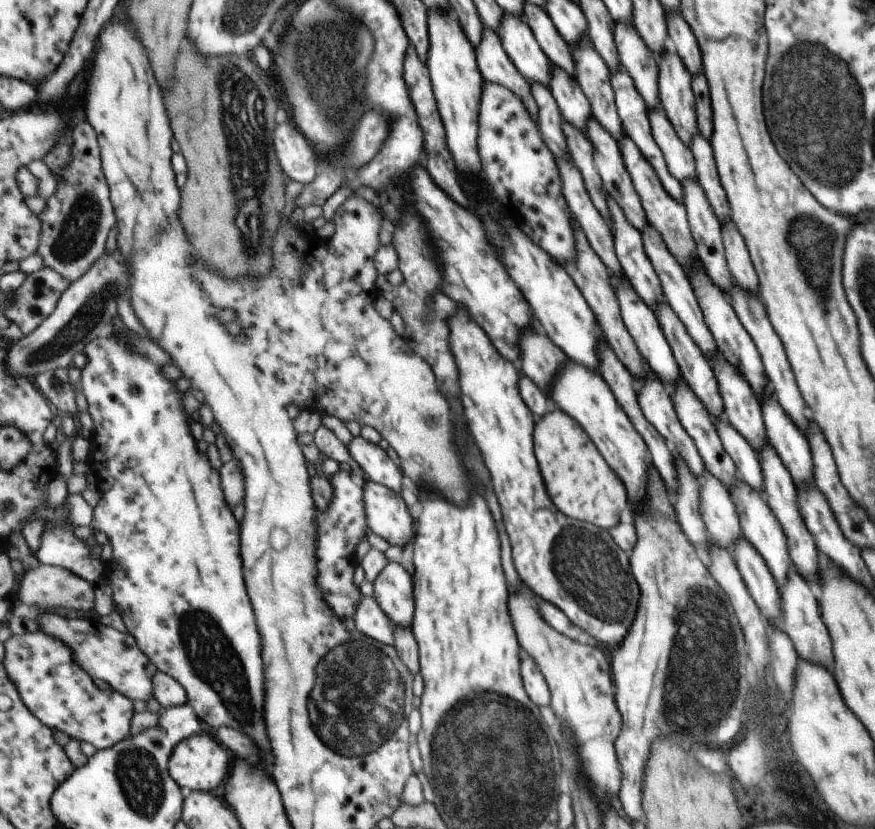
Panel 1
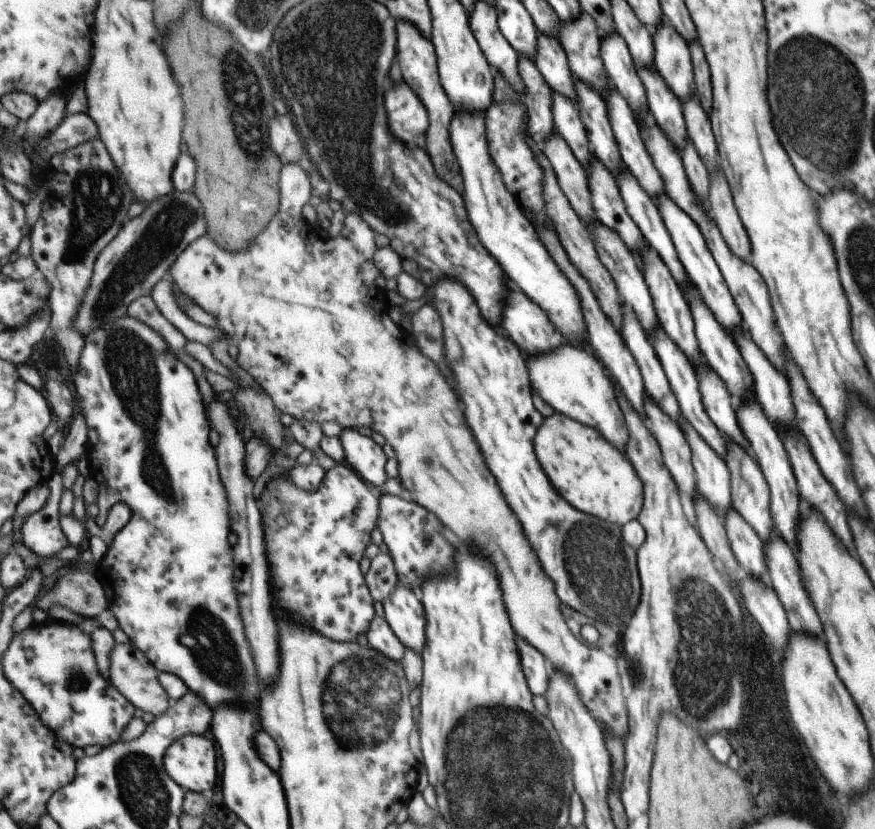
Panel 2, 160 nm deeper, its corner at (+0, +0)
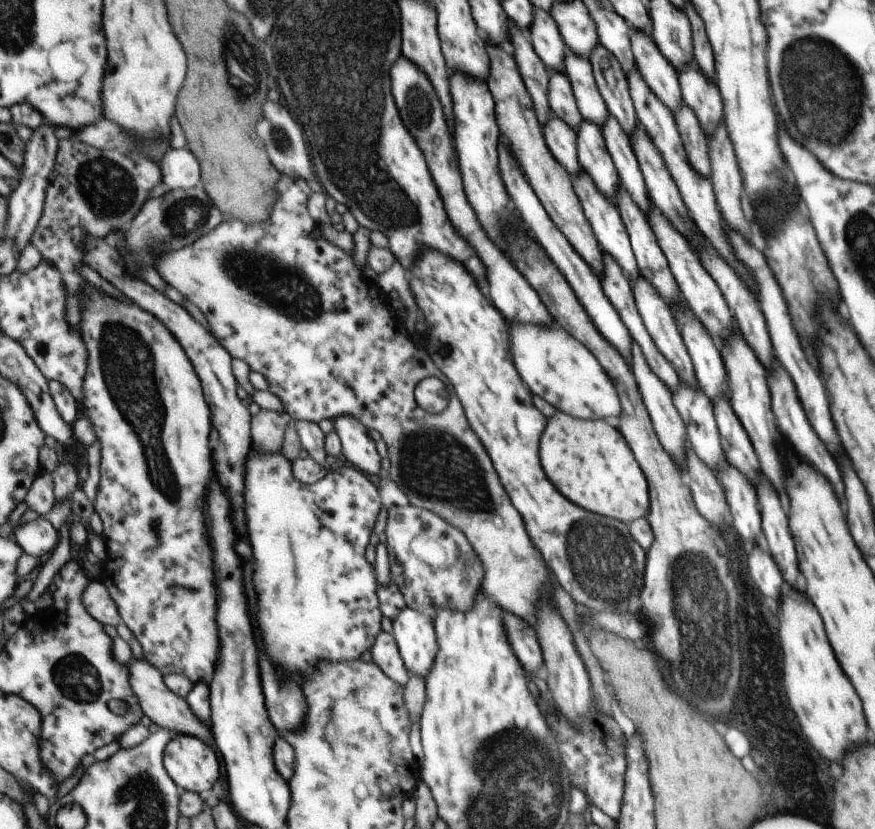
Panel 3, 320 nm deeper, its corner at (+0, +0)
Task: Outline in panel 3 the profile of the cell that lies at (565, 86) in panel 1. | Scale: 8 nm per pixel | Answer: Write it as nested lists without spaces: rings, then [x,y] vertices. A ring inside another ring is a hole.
[[[533,7],[532,21],[526,35],[547,71],[563,72],[563,57],[567,52],[566,44],[562,41],[555,21],[547,11]]]

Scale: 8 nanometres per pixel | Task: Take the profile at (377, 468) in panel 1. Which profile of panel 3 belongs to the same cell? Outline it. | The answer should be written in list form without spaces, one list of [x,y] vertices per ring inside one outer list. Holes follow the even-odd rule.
[[[345,415],[333,421],[335,431],[341,437],[343,454],[347,460],[371,476],[378,475],[383,458],[379,456],[375,440],[369,436],[365,423],[353,415]]]

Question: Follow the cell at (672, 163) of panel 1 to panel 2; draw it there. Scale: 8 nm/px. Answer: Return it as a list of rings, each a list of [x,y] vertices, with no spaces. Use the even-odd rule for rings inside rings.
[[[653,66],[637,67],[635,70],[646,94],[648,114],[677,150],[681,150],[687,136],[680,100]]]

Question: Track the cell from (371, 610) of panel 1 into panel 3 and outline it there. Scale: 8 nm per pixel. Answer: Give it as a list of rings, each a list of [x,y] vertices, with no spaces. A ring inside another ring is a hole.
[[[382,632],[371,650],[373,662],[390,676],[395,682],[404,687],[409,682],[410,672],[400,653],[400,648],[393,633]]]

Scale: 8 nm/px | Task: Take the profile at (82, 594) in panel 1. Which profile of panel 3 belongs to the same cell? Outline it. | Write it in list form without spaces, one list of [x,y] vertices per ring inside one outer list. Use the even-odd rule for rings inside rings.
[[[101,578],[91,579],[89,588],[84,594],[84,605],[104,625],[109,624],[116,627],[121,623],[125,623],[117,603],[111,596],[110,590],[103,584]]]

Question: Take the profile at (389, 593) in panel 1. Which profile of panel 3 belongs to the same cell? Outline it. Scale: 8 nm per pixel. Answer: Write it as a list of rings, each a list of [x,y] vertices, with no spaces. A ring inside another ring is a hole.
[[[407,606],[392,620],[392,626],[408,671],[426,680],[440,652],[434,620]]]

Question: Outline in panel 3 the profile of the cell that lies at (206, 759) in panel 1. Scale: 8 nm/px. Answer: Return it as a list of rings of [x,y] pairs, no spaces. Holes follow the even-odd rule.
[[[176,733],[164,754],[165,768],[182,791],[215,791],[221,778],[217,752],[199,737]]]

